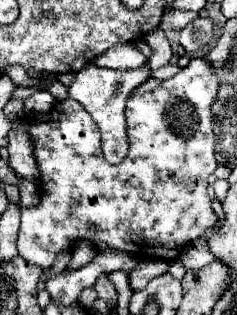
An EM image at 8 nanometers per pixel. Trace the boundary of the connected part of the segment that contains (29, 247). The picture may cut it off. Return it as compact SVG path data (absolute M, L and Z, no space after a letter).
M193 58L189 66L169 80L145 80L127 98L129 154L121 164L109 164L103 158L99 128L83 106L75 103L71 108L71 99L56 102L51 112L47 112L57 114L55 120L39 120L31 126L41 202L37 206L23 208L21 212L17 240L19 256L41 268L51 268L59 256L73 252L75 242L89 240L93 246L105 244L113 250L135 256L173 260L185 244L197 240L207 228L215 226L217 214L213 212L211 198L207 194L207 178L217 168L211 112L217 88L219 82L213 76L213 68L203 58Z

